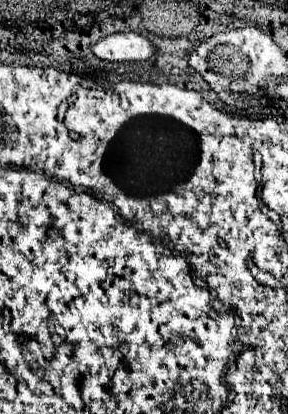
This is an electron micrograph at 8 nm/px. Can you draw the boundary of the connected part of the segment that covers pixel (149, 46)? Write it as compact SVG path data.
M114 33L92 47L94 55L104 61L148 61L158 49L150 39L138 33Z

